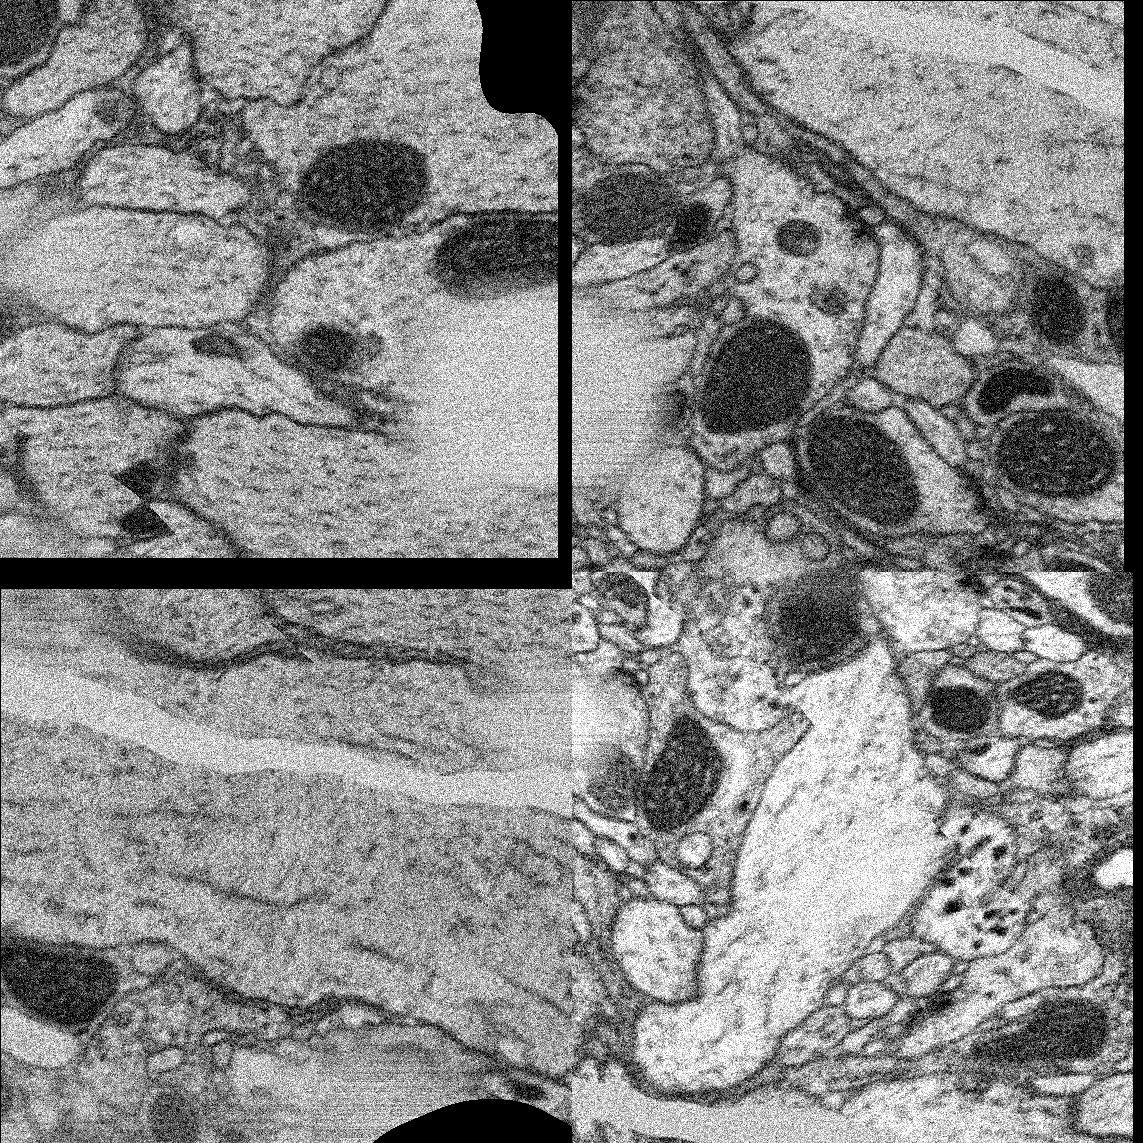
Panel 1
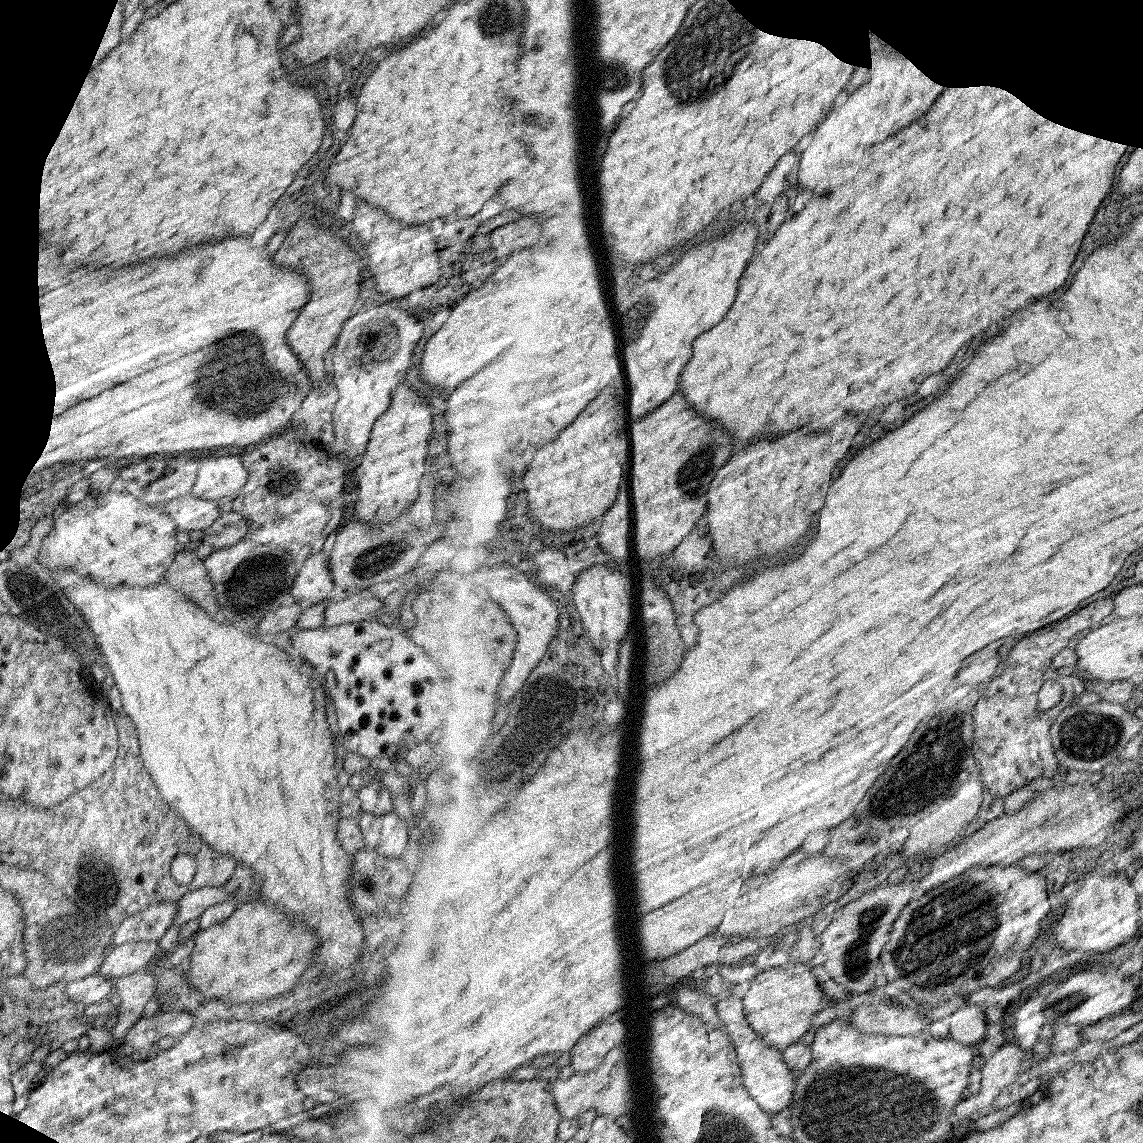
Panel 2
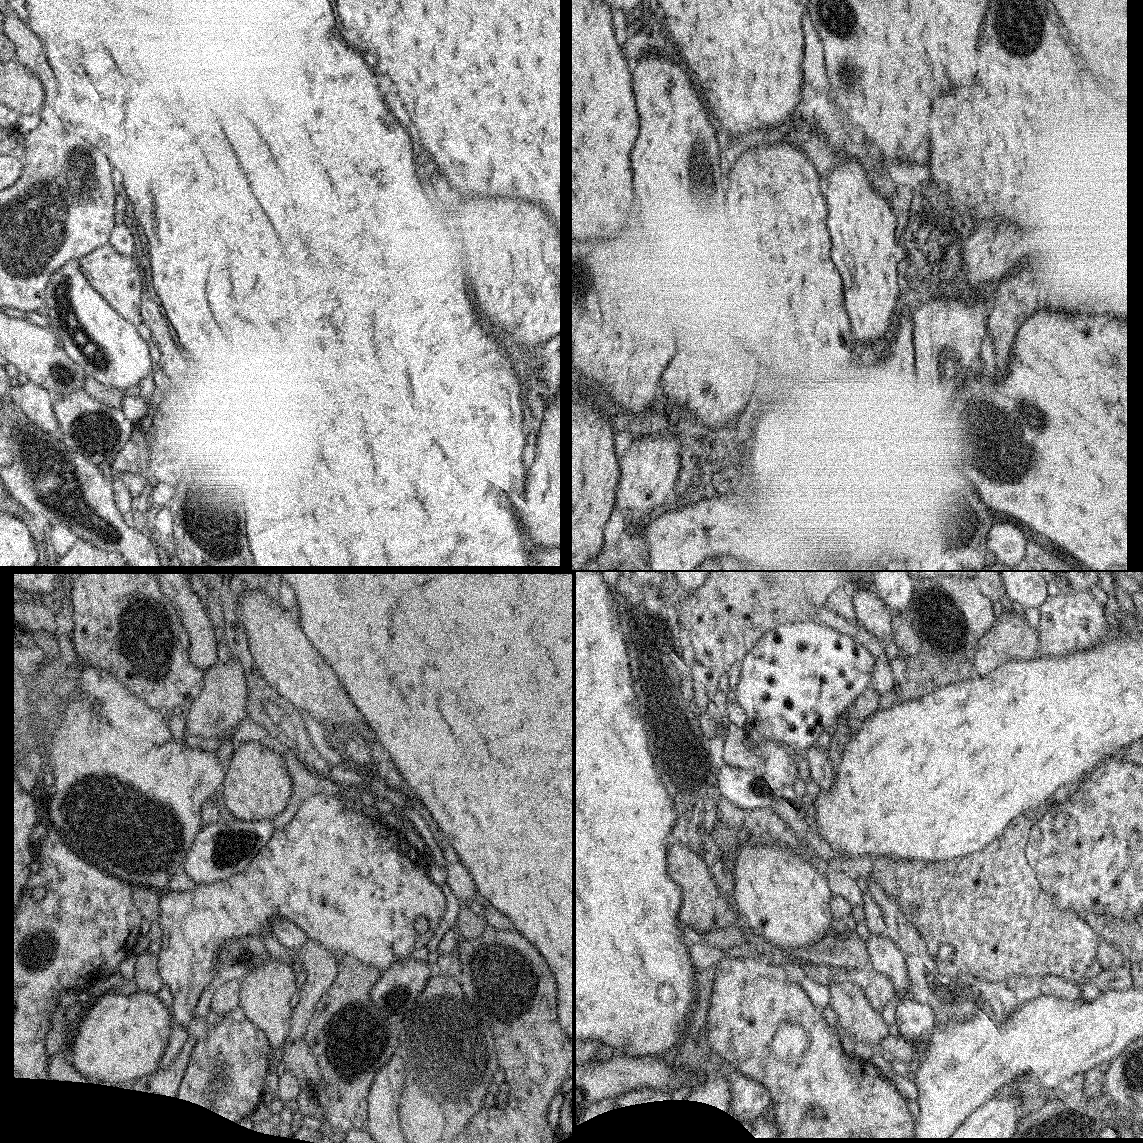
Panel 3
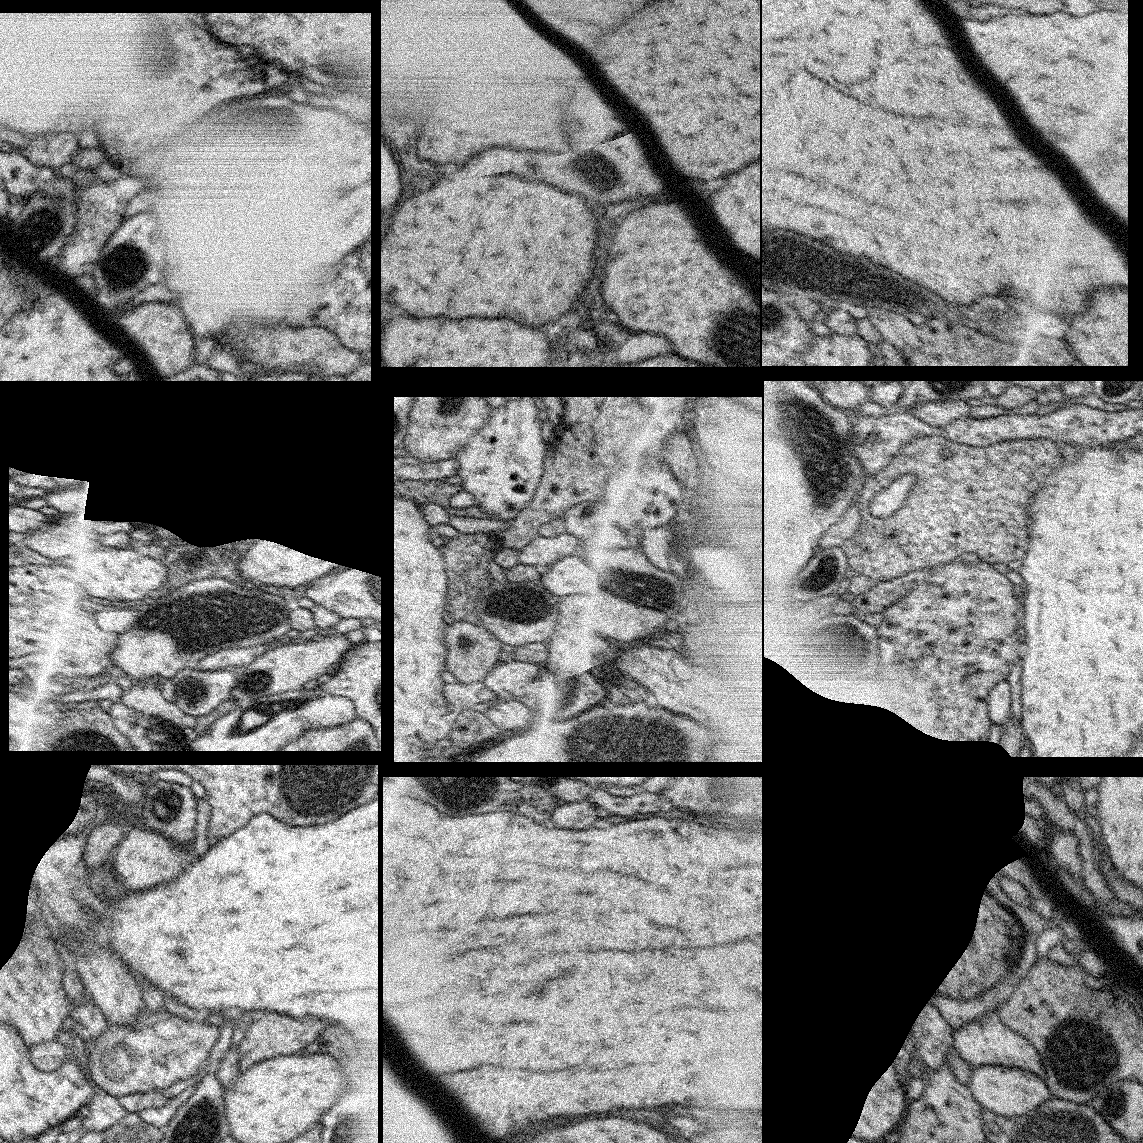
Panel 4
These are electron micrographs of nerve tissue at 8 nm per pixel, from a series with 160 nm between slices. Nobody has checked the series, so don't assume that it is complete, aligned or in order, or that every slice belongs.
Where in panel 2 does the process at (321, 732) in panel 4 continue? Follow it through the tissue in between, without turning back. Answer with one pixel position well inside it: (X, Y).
(1135, 600)

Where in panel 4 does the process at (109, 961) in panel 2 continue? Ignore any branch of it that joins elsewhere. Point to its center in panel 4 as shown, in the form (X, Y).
(936, 413)

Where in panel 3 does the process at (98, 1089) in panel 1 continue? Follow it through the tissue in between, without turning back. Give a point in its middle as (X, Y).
(161, 444)

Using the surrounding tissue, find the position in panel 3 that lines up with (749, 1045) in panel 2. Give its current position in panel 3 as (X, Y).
(256, 829)

